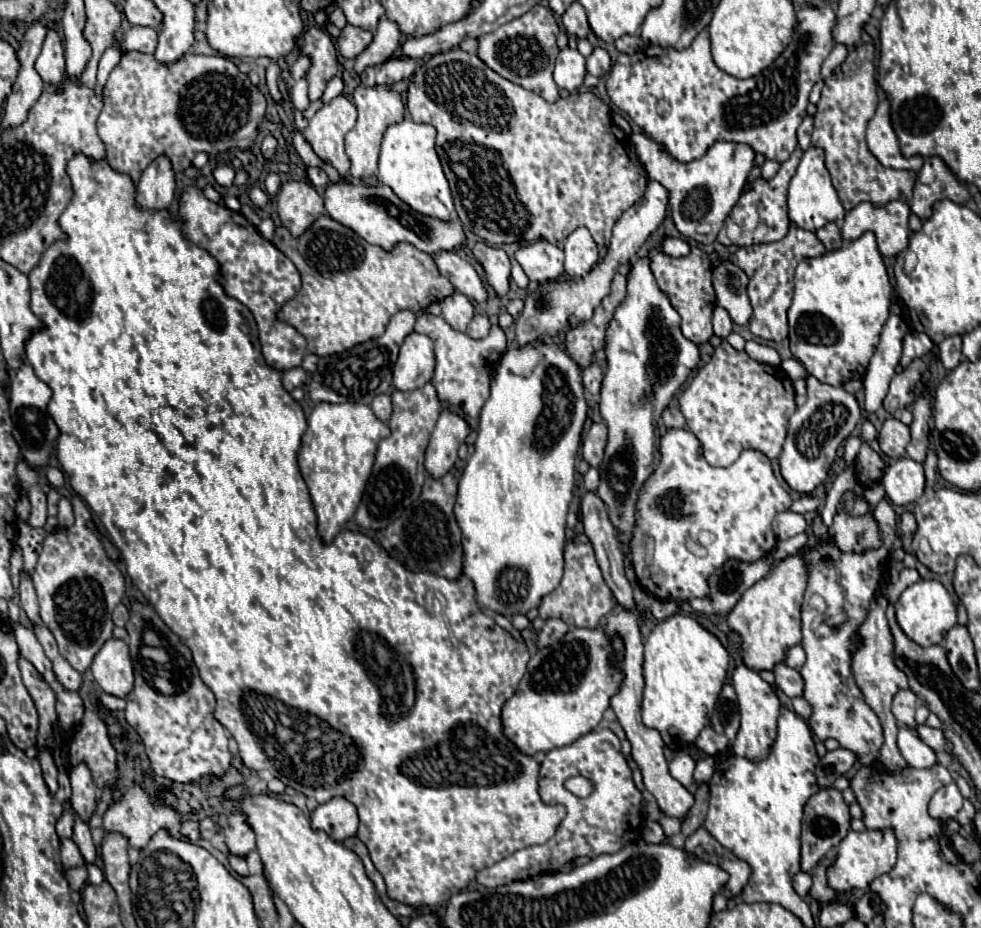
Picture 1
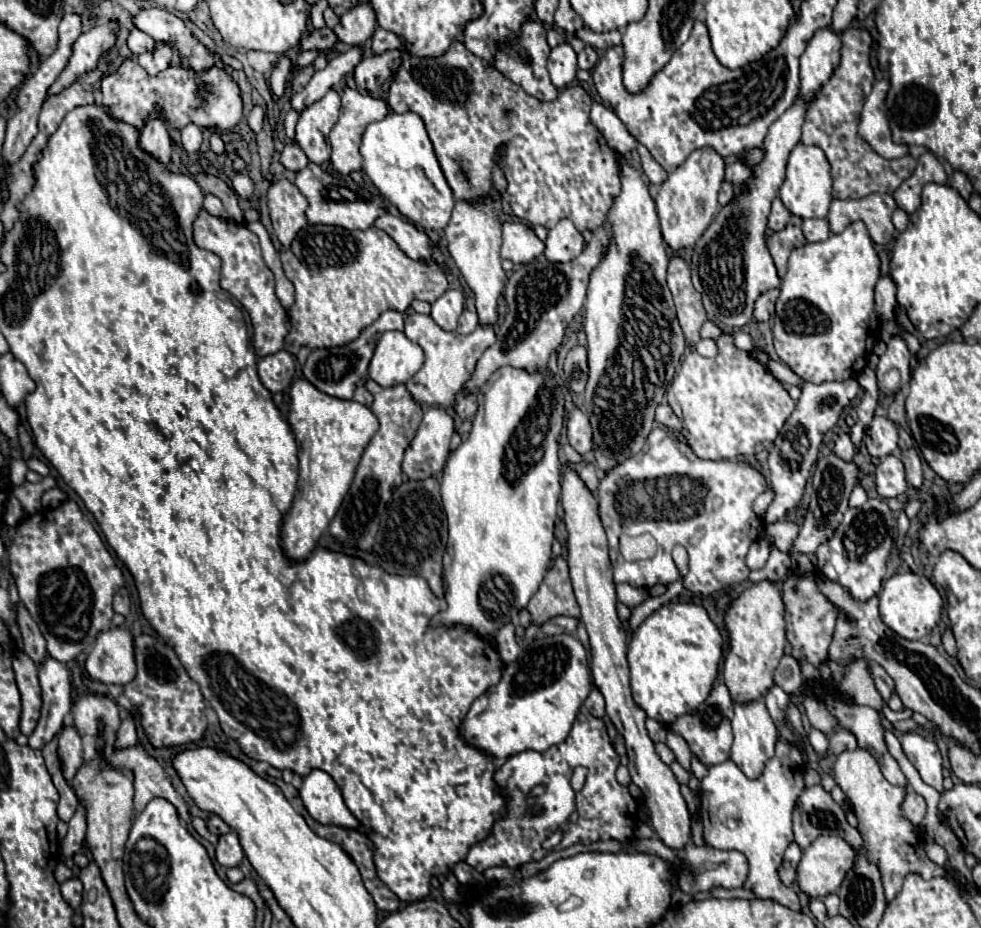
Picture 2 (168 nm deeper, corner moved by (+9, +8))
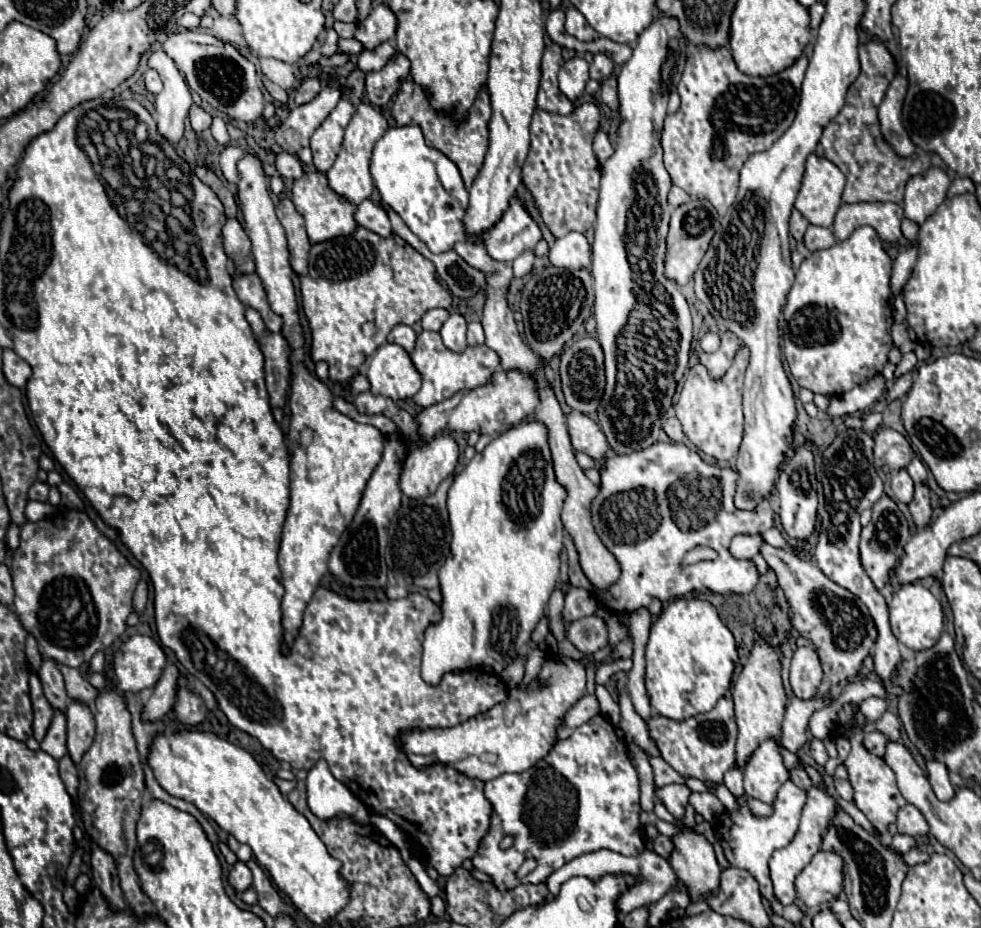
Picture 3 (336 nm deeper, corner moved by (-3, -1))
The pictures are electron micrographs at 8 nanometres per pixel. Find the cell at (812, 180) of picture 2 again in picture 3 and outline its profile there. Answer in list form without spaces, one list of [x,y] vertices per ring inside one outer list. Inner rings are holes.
[[[811,153],[795,207],[811,225],[831,227],[841,205],[843,187],[845,175],[839,171],[839,167],[825,157]]]

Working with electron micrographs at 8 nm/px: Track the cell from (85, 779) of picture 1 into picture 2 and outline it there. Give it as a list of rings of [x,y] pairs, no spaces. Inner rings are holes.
[[[67,724],[59,736],[59,760],[65,780],[71,782],[71,776],[75,776],[75,772],[79,772],[79,764],[83,764],[81,736],[75,726]]]

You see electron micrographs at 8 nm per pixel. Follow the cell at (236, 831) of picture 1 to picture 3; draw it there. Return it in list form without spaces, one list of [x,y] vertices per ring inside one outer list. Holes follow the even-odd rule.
[[[239,861],[233,869],[231,869],[231,873],[229,873],[229,885],[235,889],[235,891],[247,891],[249,887],[251,887],[251,871],[249,871],[249,867],[243,863],[243,861]]]

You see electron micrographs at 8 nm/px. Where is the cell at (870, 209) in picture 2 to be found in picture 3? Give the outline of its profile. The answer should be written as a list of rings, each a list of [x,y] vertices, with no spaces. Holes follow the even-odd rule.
[[[843,203],[833,221],[833,233],[839,241],[847,239],[859,225],[871,225],[887,243],[901,237],[903,209],[895,203]]]

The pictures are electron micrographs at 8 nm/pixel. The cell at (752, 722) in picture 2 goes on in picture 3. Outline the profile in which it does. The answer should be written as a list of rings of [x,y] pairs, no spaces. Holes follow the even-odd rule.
[[[773,739],[763,741],[749,757],[743,769],[745,795],[755,797],[763,803],[773,803],[779,787],[789,779],[789,771],[783,765],[779,747]]]

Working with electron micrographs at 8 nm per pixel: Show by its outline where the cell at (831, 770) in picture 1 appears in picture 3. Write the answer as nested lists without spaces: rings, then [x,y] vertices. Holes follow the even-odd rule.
[[[871,731],[871,733],[865,735],[865,741],[863,741],[863,743],[865,743],[865,747],[867,747],[871,753],[883,757],[889,739],[887,739],[887,735],[881,733],[881,731]]]

